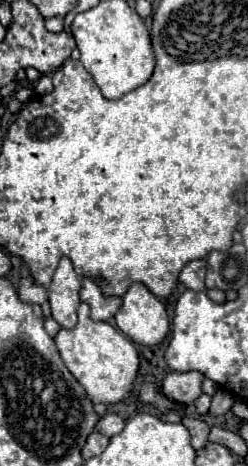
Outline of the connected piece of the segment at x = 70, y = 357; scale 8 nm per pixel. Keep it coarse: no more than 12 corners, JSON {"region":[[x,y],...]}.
{"region":[[107,322],[59,330],[57,350],[95,404],[119,404],[139,372],[133,342]]}

